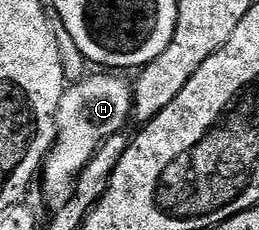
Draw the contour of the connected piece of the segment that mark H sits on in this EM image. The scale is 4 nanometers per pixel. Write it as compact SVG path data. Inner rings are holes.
M96 73L100 75L88 75L80 79L76 84L65 86L64 96L60 102L60 113L56 129L56 144L52 146L47 159L42 164L42 179L44 175L44 195L48 198L49 208L62 207L70 201L70 197L76 188L76 178L82 173L82 169L94 157L94 153L100 148L101 143L112 135L119 135L125 130L124 126L132 119L132 96L134 87L131 82L119 79L116 73Z

